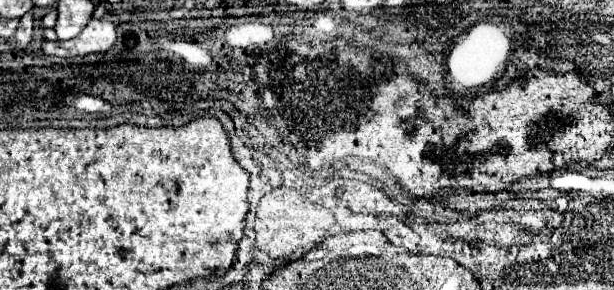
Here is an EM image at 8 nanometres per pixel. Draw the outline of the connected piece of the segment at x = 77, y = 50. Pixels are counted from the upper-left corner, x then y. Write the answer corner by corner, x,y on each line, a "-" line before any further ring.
91,19
83,31
69,39
69,41
41,41
43,55
59,55
59,57
73,57
73,55
87,55
87,53
103,53
111,49
115,43
115,25
103,19

